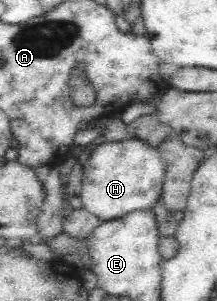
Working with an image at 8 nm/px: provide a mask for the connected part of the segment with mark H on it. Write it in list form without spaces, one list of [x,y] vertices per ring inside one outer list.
[[[138,138],[102,142],[95,146],[83,166],[80,198],[83,208],[101,222],[111,221],[133,211],[150,210],[161,199],[166,164],[159,149]]]

